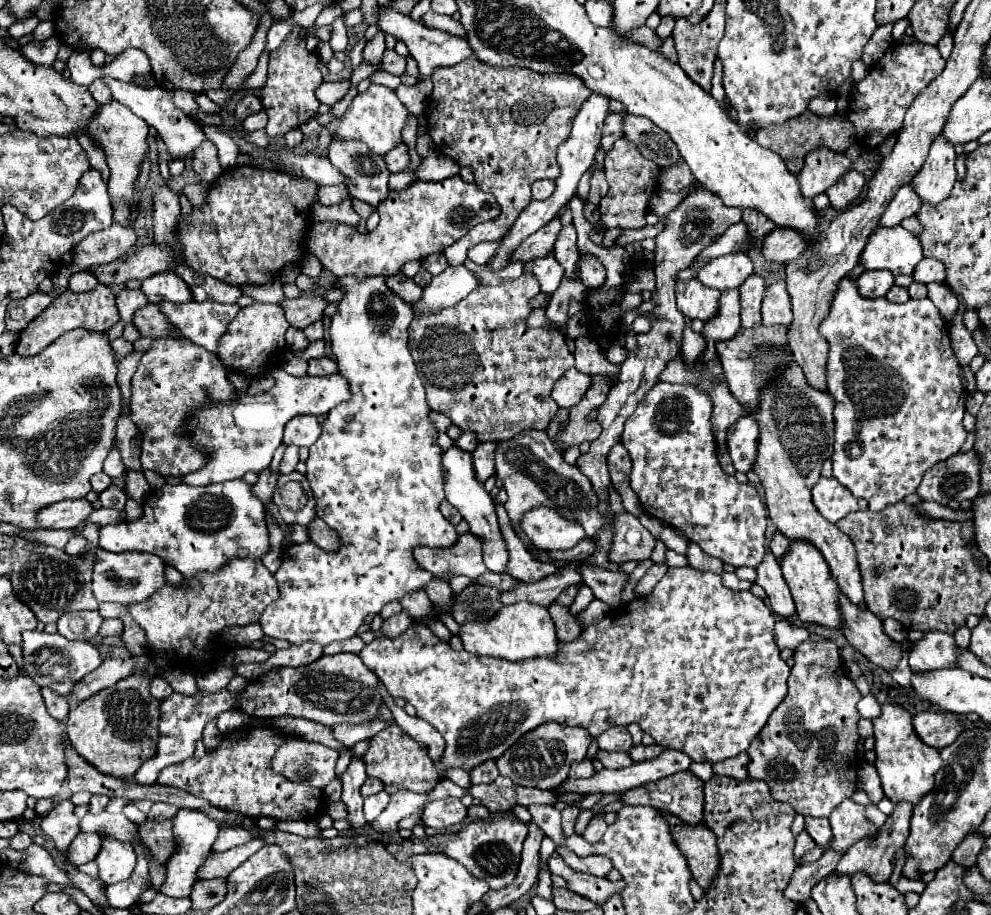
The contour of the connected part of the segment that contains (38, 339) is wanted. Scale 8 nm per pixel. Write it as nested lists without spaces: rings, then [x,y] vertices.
[[[97,285],[93,291],[87,293],[73,293],[70,290],[60,295],[55,301],[38,315],[23,331],[19,333],[17,353],[21,357],[31,357],[43,351],[51,341],[55,341],[67,331],[74,329],[87,329],[87,331],[105,331],[119,321],[115,295],[109,287]]]

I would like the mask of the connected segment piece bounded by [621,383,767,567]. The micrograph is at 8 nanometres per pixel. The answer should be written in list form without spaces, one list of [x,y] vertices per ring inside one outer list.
[[[657,383],[647,397],[637,405],[633,415],[625,421],[621,435],[623,447],[633,461],[631,487],[637,493],[645,513],[651,517],[683,529],[707,555],[719,557],[733,567],[759,565],[765,551],[767,511],[761,505],[759,491],[749,483],[739,483],[735,477],[725,475],[715,455],[715,437],[711,431],[711,399],[703,387],[679,387],[671,383]]]

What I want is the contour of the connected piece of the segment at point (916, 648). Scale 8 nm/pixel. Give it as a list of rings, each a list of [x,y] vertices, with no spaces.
[[[925,631],[909,651],[909,665],[913,671],[929,671],[933,667],[955,665],[955,639],[941,631]]]

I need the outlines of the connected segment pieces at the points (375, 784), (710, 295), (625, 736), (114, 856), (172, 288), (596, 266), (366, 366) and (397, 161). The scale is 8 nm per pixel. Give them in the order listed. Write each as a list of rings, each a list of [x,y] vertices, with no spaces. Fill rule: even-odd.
[[[367,777],[367,781],[361,787],[361,795],[367,797],[367,795],[375,795],[379,791],[383,791],[383,783],[379,783],[379,779],[375,779],[375,777]]]
[[[697,279],[679,281],[675,285],[677,295],[677,309],[689,319],[709,321],[717,313],[717,299],[721,291],[709,289],[701,285]]]
[[[611,727],[597,737],[599,749],[603,751],[629,751],[633,741],[627,727]]]
[[[103,837],[103,847],[97,855],[99,877],[111,885],[119,881],[127,881],[137,865],[137,855],[131,843],[121,843],[109,837]]]
[[[159,273],[143,281],[141,291],[147,295],[149,303],[155,303],[159,299],[171,301],[171,303],[191,303],[193,295],[189,285],[177,277],[175,273]]]
[[[587,259],[581,267],[581,281],[589,291],[597,291],[605,281],[605,267],[599,259]]]
[[[341,279],[337,281],[337,287],[345,293],[341,303],[339,303],[339,311],[331,317],[331,351],[337,359],[337,365],[339,365],[339,373],[347,379],[349,383],[349,391],[351,391],[351,399],[337,405],[335,409],[329,411],[327,419],[323,421],[323,433],[321,437],[309,447],[309,459],[307,459],[307,479],[309,479],[309,485],[311,485],[311,491],[313,491],[313,497],[317,501],[317,517],[323,519],[331,529],[337,531],[339,535],[339,541],[341,541],[341,549],[339,551],[324,551],[312,542],[305,542],[302,544],[292,544],[285,547],[283,551],[283,561],[281,561],[281,567],[279,571],[275,573],[275,579],[279,583],[279,597],[269,605],[265,607],[261,619],[259,619],[259,625],[263,629],[263,633],[267,637],[277,637],[277,639],[287,639],[289,643],[297,645],[297,643],[305,643],[305,641],[315,641],[319,645],[329,645],[333,641],[343,641],[343,639],[349,639],[357,633],[359,625],[363,623],[363,619],[367,615],[377,615],[383,605],[387,605],[389,601],[399,601],[419,589],[423,589],[429,581],[433,579],[441,579],[441,581],[449,581],[447,577],[435,577],[431,575],[427,569],[423,569],[415,559],[413,559],[413,549],[415,547],[437,547],[437,549],[445,549],[445,547],[453,547],[459,539],[455,527],[441,515],[439,511],[439,505],[445,501],[445,493],[443,493],[443,449],[437,445],[437,429],[429,417],[431,413],[431,407],[425,399],[425,389],[423,389],[423,383],[415,371],[415,363],[411,359],[411,353],[409,353],[409,347],[407,347],[407,329],[409,329],[409,323],[413,321],[413,307],[403,303],[399,297],[393,295],[393,291],[385,285],[385,279],[363,279],[363,281],[357,281],[357,279]]]
[[[399,143],[399,147],[395,147],[395,151],[389,151],[385,155],[385,163],[389,167],[391,173],[401,173],[409,169],[411,163],[411,155],[409,155],[409,147],[405,143]]]

